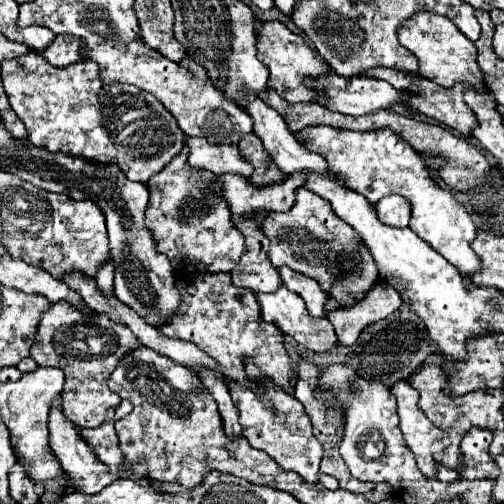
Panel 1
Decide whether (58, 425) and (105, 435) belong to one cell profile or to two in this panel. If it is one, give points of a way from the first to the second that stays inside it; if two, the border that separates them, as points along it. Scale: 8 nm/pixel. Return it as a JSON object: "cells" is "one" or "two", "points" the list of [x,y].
{"cells":"two","points":[[79,430],[81,437],[93,450],[97,459],[110,468],[110,470],[117,469]]}

